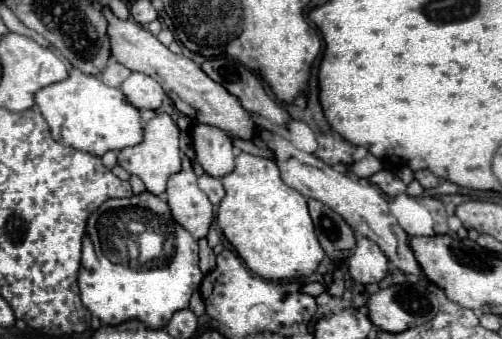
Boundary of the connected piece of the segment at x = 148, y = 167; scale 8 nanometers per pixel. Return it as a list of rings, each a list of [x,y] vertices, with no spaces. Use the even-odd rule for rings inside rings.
[[[157,114],[151,118],[143,128],[143,140],[135,146],[123,148],[117,152],[117,164],[121,164],[129,174],[139,176],[147,190],[153,194],[165,192],[167,178],[181,170],[181,156],[179,156],[179,128],[173,124],[169,114]]]

